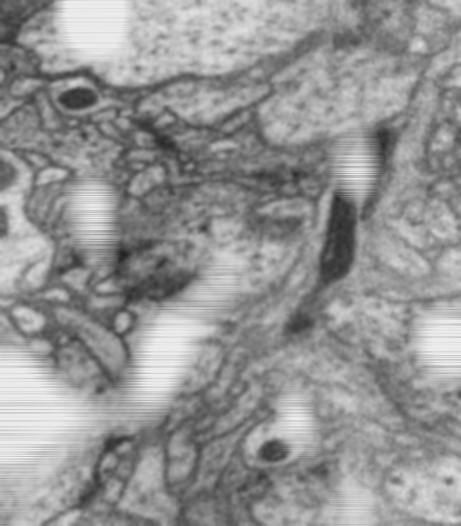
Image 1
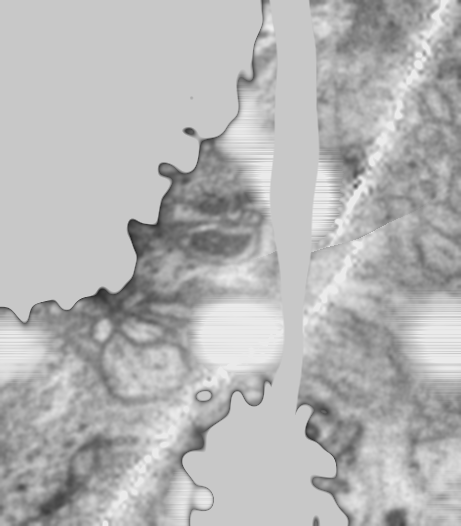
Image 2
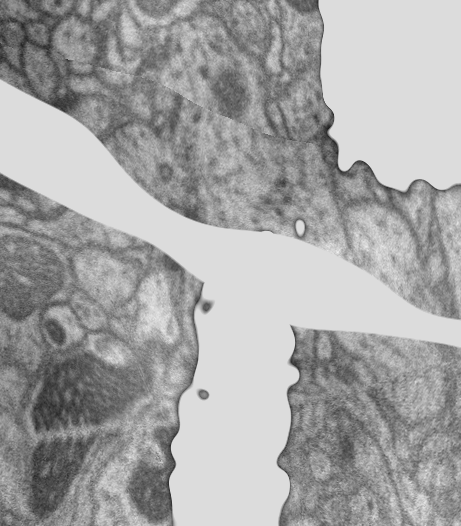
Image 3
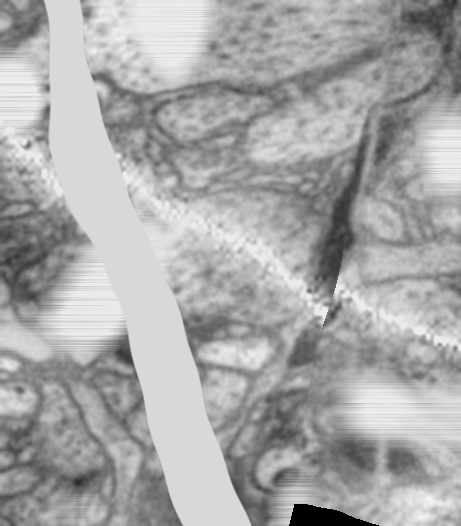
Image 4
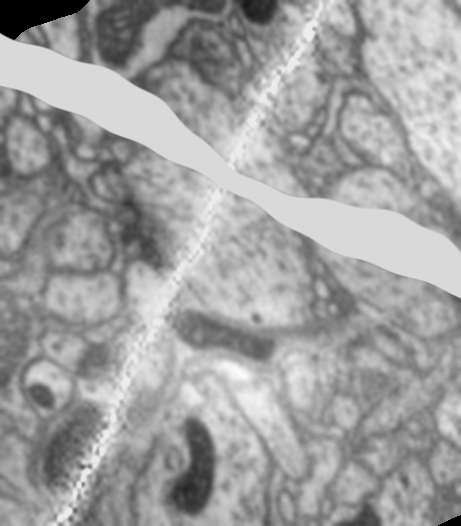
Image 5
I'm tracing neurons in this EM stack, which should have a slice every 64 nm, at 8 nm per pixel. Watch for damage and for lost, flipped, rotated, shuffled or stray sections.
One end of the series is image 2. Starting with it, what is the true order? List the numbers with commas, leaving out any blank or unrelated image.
2, 1, 4, 5, 3

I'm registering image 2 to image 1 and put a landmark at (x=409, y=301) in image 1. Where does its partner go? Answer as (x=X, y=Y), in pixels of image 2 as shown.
(x=435, y=288)

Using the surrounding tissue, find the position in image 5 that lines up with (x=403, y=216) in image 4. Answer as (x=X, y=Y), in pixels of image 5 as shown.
(x=314, y=407)

